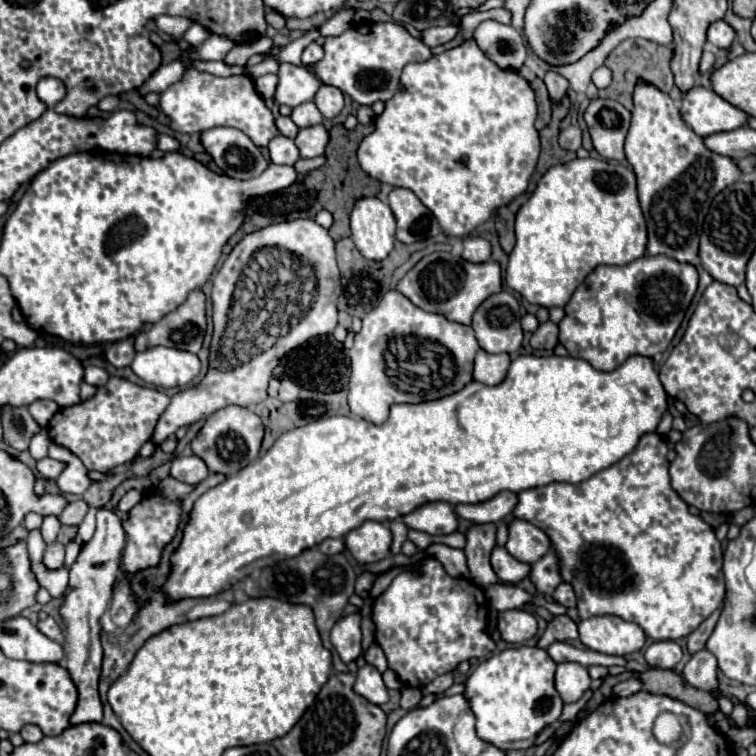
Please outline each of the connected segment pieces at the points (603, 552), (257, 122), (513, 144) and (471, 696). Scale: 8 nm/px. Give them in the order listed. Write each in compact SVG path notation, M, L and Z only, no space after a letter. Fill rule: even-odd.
M646 433L646 435L640 437L636 449L630 455L626 455L622 461L614 463L612 467L596 473L588 481L582 481L582 483L576 483L576 485L570 485L570 483L548 483L544 487L520 491L518 493L518 505L514 509L514 517L516 519L524 519L524 521L540 527L550 537L550 541L554 545L554 551L558 555L558 561L560 561L560 575L562 575L564 583L570 583L574 587L574 593L578 597L578 605L576 607L578 607L580 619L590 619L590 617L596 617L596 615L616 615L616 617L622 617L624 621L636 623L646 633L646 637L650 637L654 641L660 641L660 639L676 641L680 637L688 637L712 611L716 611L722 605L724 591L726 591L724 589L724 575L722 575L722 545L716 539L714 529L706 521L702 521L702 517L692 515L688 505L672 489L670 475L668 475L670 463L666 459L666 455L668 455L666 439L660 433ZM620 559L624 563L628 583L632 579L632 585L622 585L620 583Z
M188 67L186 79L180 79L168 87L168 91L160 93L160 109L170 119L168 127L178 133L200 133L204 127L228 125L244 131L262 149L266 149L268 143L278 135L272 111L264 105L264 99L254 87L254 79L250 79L246 73L216 77Z
M474 39L466 41L464 45L444 51L440 55L434 55L432 59L424 61L424 63L408 63L402 71L402 83L404 83L404 91L400 95L394 95L388 103L384 113L374 121L376 129L374 133L370 133L368 137L364 137L364 141L360 143L360 151L358 151L358 159L360 159L360 167L372 175L374 179L378 179L380 183L388 183L392 187L406 187L412 189L416 193L416 197L432 211L432 215L436 217L436 221L440 223L442 231L448 237L466 237L470 231L474 231L478 225L486 223L488 217L492 215L494 209L508 205L516 195L524 193L530 181L530 175L534 173L536 161L540 157L540 139L538 139L538 131L534 127L536 121L536 101L534 101L534 91L530 89L528 81L522 79L516 71L510 69L502 69L498 67L494 61L490 61L474 43Z
M518 647L484 659L468 677L464 697L476 717L476 733L486 743L502 749L530 749L538 733L562 713L562 699L554 687L556 663L544 649Z

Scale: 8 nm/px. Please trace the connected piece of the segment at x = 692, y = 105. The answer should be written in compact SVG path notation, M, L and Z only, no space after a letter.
M692 87L692 91L682 97L680 113L700 137L744 127L750 117L746 111L730 105L712 89L704 87Z

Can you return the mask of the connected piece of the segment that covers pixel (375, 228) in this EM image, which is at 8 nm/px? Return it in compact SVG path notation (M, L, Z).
M376 197L356 201L350 213L352 241L356 249L372 261L382 261L394 247L396 219L392 209Z

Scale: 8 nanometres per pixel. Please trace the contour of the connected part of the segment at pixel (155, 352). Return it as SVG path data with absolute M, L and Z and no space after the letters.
M152 347L142 351L132 361L132 371L146 383L170 389L184 387L200 373L200 359L190 351L172 347Z

